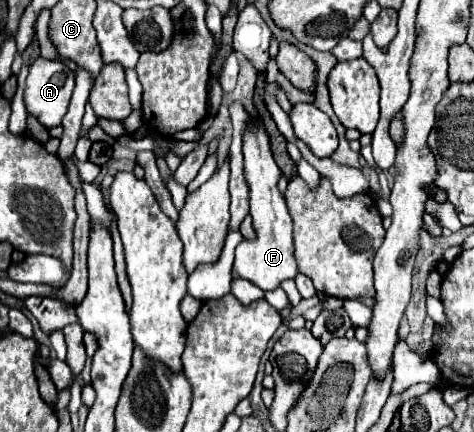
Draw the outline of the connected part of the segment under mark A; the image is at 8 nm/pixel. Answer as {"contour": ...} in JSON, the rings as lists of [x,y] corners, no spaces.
{"contour":[[[38,57],[30,65],[30,73],[26,77],[26,89],[24,89],[24,103],[30,115],[34,115],[46,129],[58,127],[62,123],[62,115],[66,115],[70,97],[74,91],[74,73],[60,61],[50,61],[44,57]]]}

